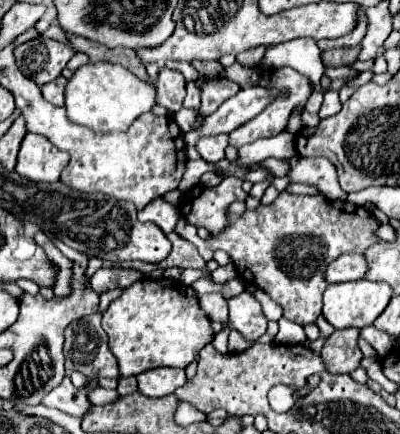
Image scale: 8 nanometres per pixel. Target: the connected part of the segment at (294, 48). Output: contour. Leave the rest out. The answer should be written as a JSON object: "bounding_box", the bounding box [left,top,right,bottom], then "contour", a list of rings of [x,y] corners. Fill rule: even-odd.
{"bounding_box":[258,39,324,89],"contour":[[[294,39],[276,47],[268,47],[266,57],[262,57],[262,63],[258,65],[258,69],[268,67],[268,69],[276,69],[276,67],[292,67],[304,75],[308,75],[312,79],[314,89],[320,87],[320,77],[324,75],[324,65],[320,59],[320,49],[316,45],[314,39]]]}

